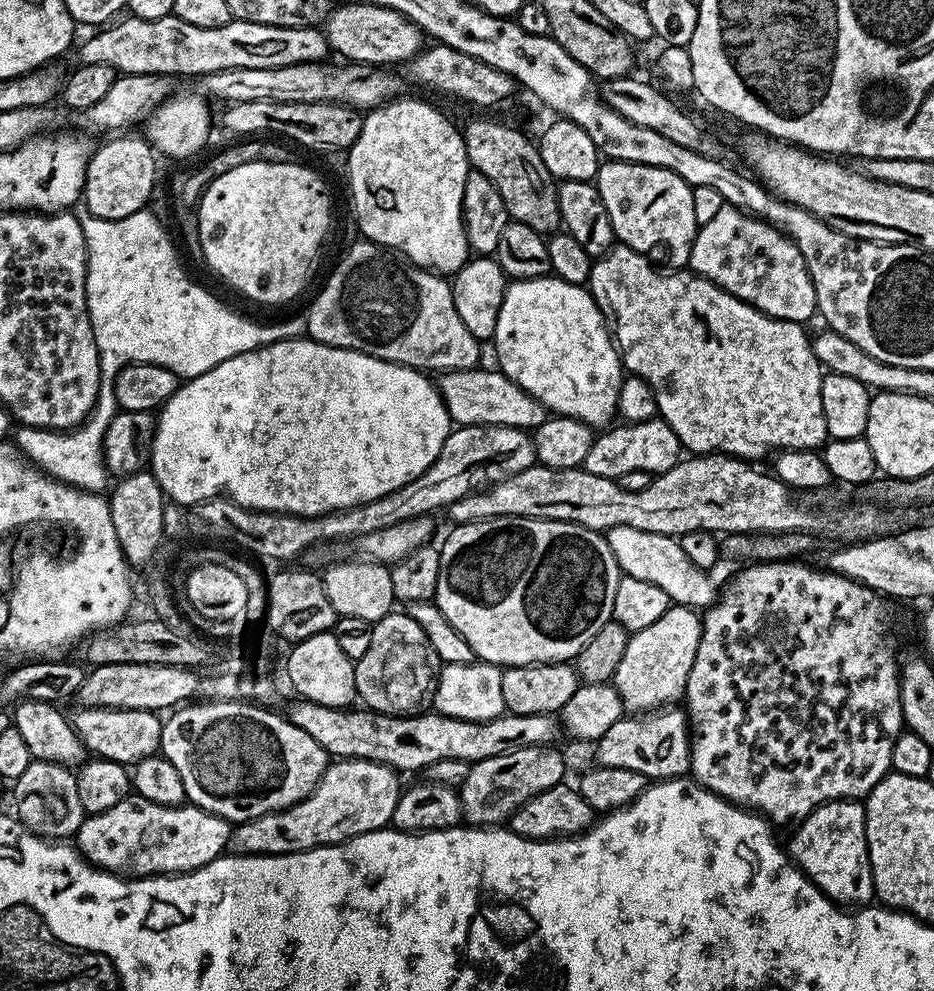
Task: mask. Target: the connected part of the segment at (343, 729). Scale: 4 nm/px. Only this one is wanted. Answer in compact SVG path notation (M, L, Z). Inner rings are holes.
M303 698L297 699L295 702L297 704L290 705L288 712L286 711L286 719L288 719L291 724L296 724L300 728L304 728L316 742L318 742L326 751L328 751L329 757L351 758L354 760L374 760L379 764L387 764L389 768L397 769L401 773L416 772L419 770L419 768L420 771L427 770L431 764L442 762L442 758L462 758L463 760L469 762L475 762L478 760L485 760L486 758L494 758L498 754L506 754L510 750L522 750L526 746L542 746L543 744L552 746L557 743L556 739L559 738L560 732L562 736L562 725L559 719L552 714L514 714L513 712L505 711L504 715L494 718L493 720L487 720L486 722L470 722L469 720L463 720L462 718L450 718L449 716L443 716L442 713L435 710L424 710L419 714L386 716L383 712L373 712L371 710L363 710L364 712L352 712L356 710L349 710L348 708L331 708L330 706L315 704L313 700L306 700Z

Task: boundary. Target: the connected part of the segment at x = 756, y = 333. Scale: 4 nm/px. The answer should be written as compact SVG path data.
M617 243L603 256L593 259L592 269L588 274L586 285L592 293L598 310L604 316L609 332L612 333L617 352L620 353L620 363L625 373L641 376L650 386L650 390L656 399L656 411L659 419L665 420L678 434L681 445L689 448L692 454L723 454L734 456L749 462L756 462L759 456L767 454L771 448L775 450L787 450L789 448L819 449L829 439L826 430L826 414L822 414L822 367L815 357L810 343L810 336L803 332L801 325L795 320L775 320L772 316L758 311L754 306L742 302L736 296L732 296L724 288L720 288L714 282L710 282L704 276L698 276L691 270L663 270L655 272L647 264L645 253L635 252L634 249Z

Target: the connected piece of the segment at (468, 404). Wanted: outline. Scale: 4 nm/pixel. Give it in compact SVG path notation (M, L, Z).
M477 366L466 370L454 370L453 372L441 372L438 376L440 396L448 411L448 417L456 426L470 424L505 424L511 428L535 430L542 426L550 413L538 398L534 398L522 386L518 386L499 370Z

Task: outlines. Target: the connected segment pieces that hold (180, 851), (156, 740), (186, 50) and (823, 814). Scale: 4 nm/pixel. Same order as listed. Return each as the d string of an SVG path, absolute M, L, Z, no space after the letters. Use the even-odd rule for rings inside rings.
M132 794L122 802L110 806L110 810L85 815L82 826L75 834L74 844L89 864L94 864L107 872L115 872L117 876L139 878L192 872L196 868L206 866L211 860L217 860L229 847L232 830L233 825L229 821L206 811L205 808L197 808L191 802L179 806L162 805Z
M83 706L77 707L77 709L76 713L71 713L70 723L72 729L78 734L80 741L84 743L85 749L93 757L102 760L116 760L119 764L131 766L142 758L157 755L160 746L162 720L155 711L126 710L125 708L86 708Z
M131 14L101 27L93 36L88 36L75 49L80 64L101 64L110 66L125 76L193 76L199 78L214 74L218 70L230 70L238 66L250 66L270 70L278 66L299 64L320 64L324 55L329 55L328 38L319 27L310 26L262 26L258 22L232 20L226 26L190 26L177 16L163 16L147 20Z
M845 798L819 804L814 811L799 821L797 828L800 829L797 830L796 837L786 844L787 851L796 861L796 865L808 875L808 879L813 880L831 900L841 906L864 906L875 897L876 887L866 842L866 818L863 803L852 798Z

